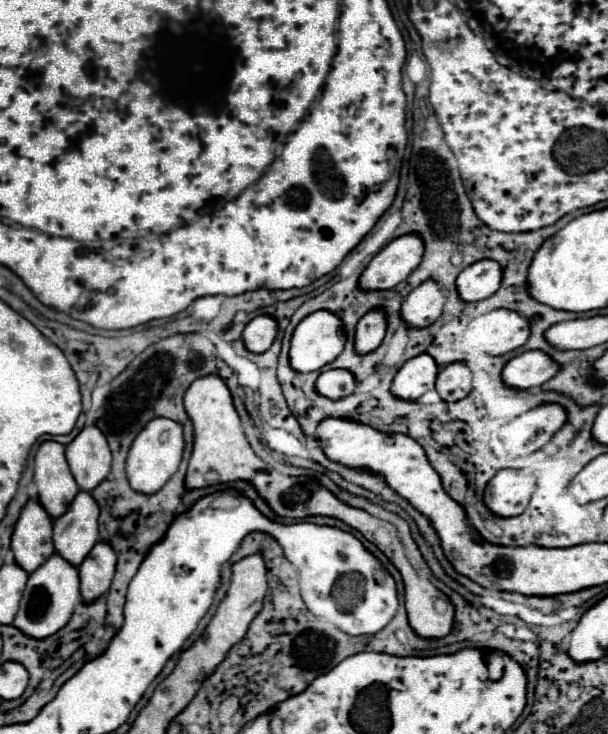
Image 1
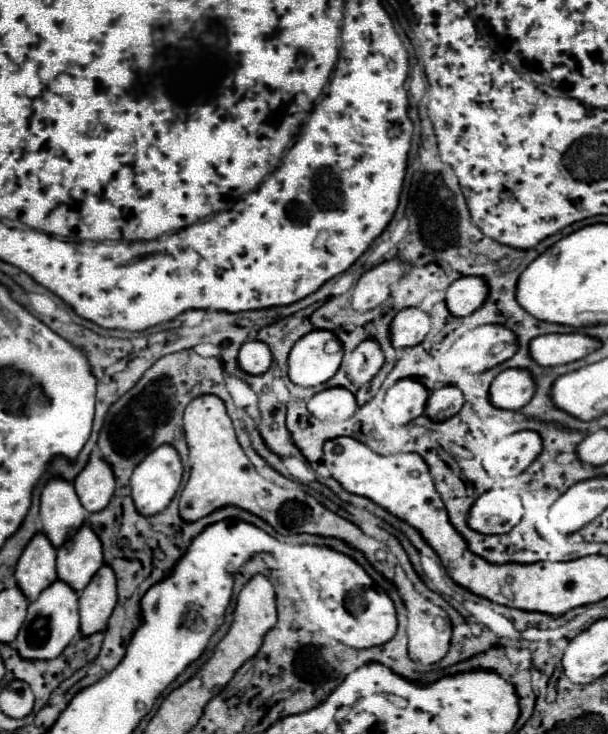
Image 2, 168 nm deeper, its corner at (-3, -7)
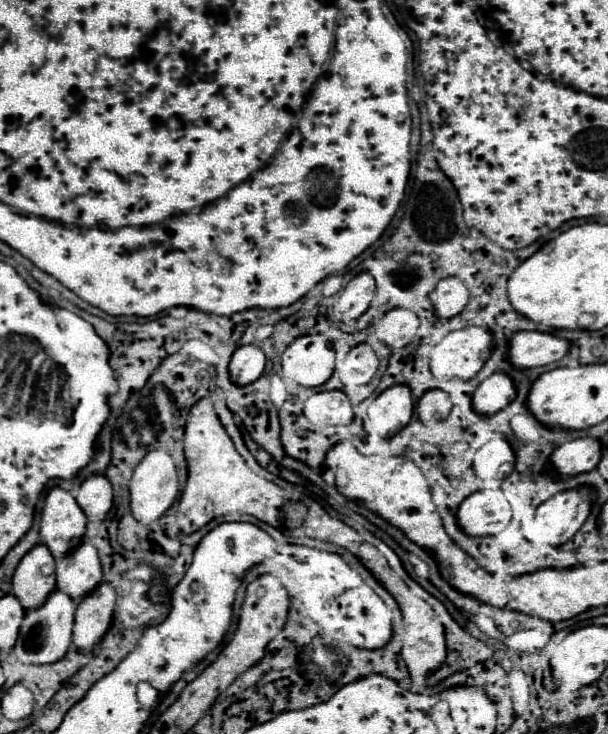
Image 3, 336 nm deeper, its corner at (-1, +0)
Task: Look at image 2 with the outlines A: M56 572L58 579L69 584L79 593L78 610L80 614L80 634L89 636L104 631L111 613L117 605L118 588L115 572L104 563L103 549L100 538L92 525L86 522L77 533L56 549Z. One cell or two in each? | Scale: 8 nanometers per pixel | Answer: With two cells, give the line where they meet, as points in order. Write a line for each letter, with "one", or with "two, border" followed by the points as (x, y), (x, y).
A: two, border (104, 563), (91, 578), (78, 592)

